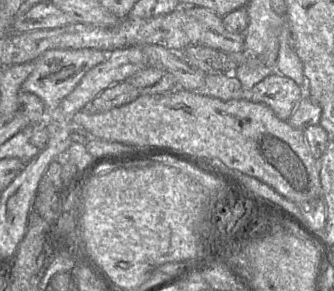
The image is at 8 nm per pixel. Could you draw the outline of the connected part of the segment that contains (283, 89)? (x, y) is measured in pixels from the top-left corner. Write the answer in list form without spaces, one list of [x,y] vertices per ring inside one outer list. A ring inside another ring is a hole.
[[[273,73],[256,84],[245,97],[252,102],[267,105],[277,118],[287,121],[305,95],[304,88],[293,79]]]

